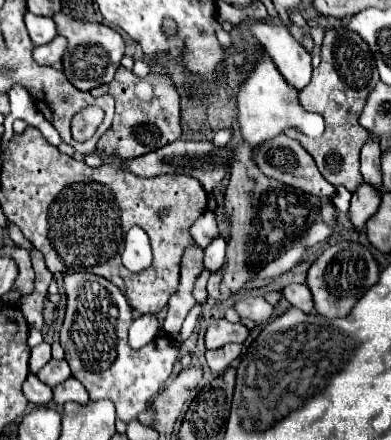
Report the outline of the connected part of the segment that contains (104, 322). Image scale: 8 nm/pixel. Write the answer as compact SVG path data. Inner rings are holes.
M67 274L65 276L65 292L67 292L67 314L65 322L59 334L59 342L65 350L65 360L71 366L73 376L87 388L91 400L109 398L117 408L117 418L123 422L135 420L141 412L155 414L153 408L149 408L149 402L153 402L155 394L161 390L165 380L173 372L173 364L179 356L179 348L169 336L156 337L153 342L143 346L141 350L133 350L127 344L127 328L131 326L131 306L127 304L121 290L113 284L103 280L95 274Z

